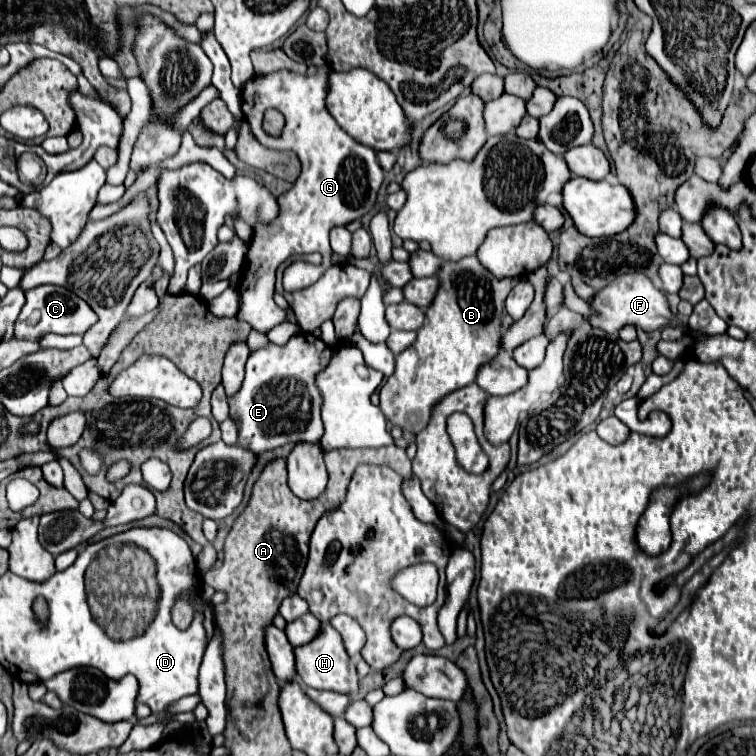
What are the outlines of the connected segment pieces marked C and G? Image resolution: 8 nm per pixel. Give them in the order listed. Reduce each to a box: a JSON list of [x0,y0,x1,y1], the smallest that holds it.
[[14,286,96,342],[238,66,382,332]]

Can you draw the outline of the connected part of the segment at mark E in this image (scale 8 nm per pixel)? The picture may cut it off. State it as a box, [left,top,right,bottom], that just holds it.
[228,332,330,454]

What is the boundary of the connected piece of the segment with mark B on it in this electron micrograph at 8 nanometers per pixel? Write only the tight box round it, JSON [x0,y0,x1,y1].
[380,254,526,434]

